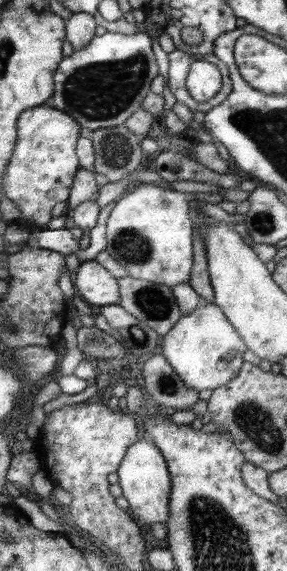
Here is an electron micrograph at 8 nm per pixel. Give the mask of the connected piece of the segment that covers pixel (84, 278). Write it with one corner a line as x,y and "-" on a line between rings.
88,261
78,267
76,277
76,293
88,303
98,307
112,307
122,303
122,287
120,279
112,275
98,261

